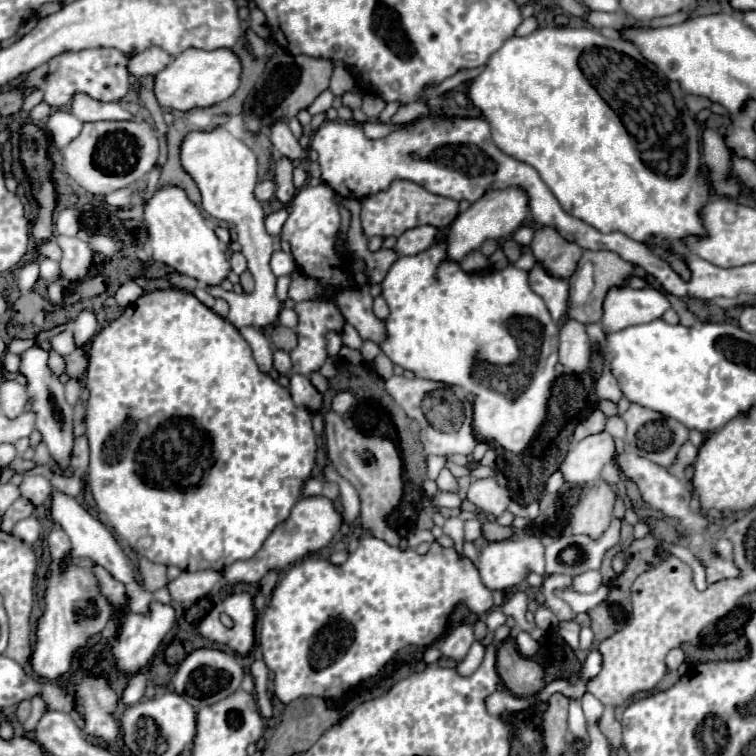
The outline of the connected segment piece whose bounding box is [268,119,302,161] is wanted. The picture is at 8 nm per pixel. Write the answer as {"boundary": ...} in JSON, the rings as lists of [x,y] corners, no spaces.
{"boundary":[[[282,119],[282,123],[270,123],[268,135],[270,135],[270,141],[272,141],[274,149],[276,149],[280,155],[290,157],[292,161],[300,159],[300,155],[302,155],[300,143],[298,143],[298,139],[292,135],[292,131],[288,129],[288,125],[286,125],[284,119]]]}

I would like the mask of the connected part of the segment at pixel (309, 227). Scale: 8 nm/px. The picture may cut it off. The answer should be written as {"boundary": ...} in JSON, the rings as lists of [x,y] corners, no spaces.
{"boundary":[[[320,183],[316,187],[304,185],[296,191],[296,195],[292,199],[292,213],[288,215],[288,221],[280,235],[280,239],[290,243],[292,255],[294,255],[298,267],[308,277],[320,279],[328,289],[330,287],[342,289],[348,285],[348,275],[344,271],[344,259],[338,257],[338,253],[334,251],[338,227],[340,227],[340,213],[338,213],[338,205],[334,201],[334,191],[324,183]]]}

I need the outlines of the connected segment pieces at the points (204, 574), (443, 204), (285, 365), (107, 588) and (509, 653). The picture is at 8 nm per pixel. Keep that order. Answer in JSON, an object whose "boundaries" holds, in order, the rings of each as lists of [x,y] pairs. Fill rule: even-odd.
{"boundaries":[[[[196,571],[196,573],[180,573],[176,579],[168,583],[168,591],[172,601],[188,601],[194,603],[200,597],[206,597],[220,581],[218,571]]],[[[394,181],[386,191],[380,191],[378,195],[370,195],[362,199],[362,231],[370,237],[400,237],[404,231],[420,227],[420,225],[432,225],[436,229],[446,229],[458,215],[458,201],[434,195],[426,191],[422,185],[414,181]]],[[[276,349],[276,351],[274,351],[274,367],[278,369],[278,373],[290,373],[290,367],[292,367],[290,355],[288,355],[286,351]]],[[[100,565],[94,567],[94,575],[98,577],[98,581],[102,583],[102,593],[104,597],[118,609],[118,611],[124,611],[124,605],[126,605],[126,591],[124,591],[124,585],[118,583],[106,569],[102,569]]],[[[514,639],[500,643],[496,669],[506,689],[516,693],[518,697],[532,697],[544,687],[542,667],[532,659],[524,659]]]]}

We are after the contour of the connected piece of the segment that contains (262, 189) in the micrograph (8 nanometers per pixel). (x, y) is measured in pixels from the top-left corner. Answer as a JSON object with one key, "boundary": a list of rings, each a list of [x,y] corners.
{"boundary":[[[260,181],[254,189],[254,195],[258,201],[268,201],[272,195],[274,195],[274,187],[276,183],[274,181]]]}

